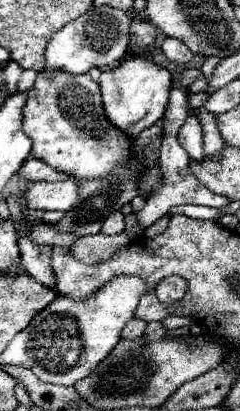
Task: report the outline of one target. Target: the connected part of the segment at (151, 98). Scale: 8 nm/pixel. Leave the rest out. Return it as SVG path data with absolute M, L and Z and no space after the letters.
M125 58L119 62L119 66L101 74L99 86L107 118L123 132L137 136L163 116L171 92L171 72L145 58Z

